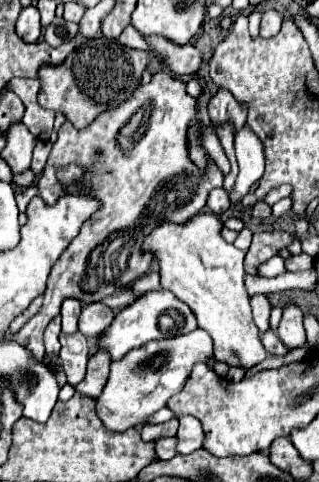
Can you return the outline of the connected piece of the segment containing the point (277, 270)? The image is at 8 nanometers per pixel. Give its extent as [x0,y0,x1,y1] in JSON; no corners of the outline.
[258,256,286,278]

